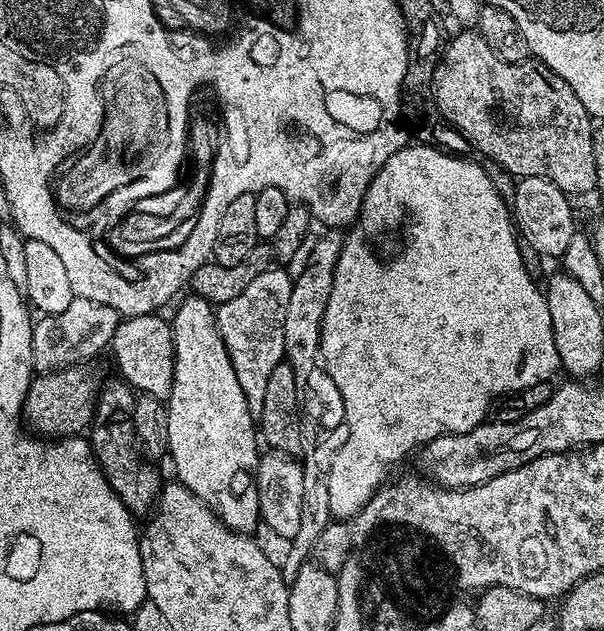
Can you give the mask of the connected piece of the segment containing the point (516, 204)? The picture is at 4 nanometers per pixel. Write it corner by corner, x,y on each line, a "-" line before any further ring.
521,176
516,181
514,198
510,201
510,211
514,227
542,258
548,256
563,257
566,246
570,246
570,238
578,235
576,216
572,213
573,201
569,193
563,192
554,182
541,176

